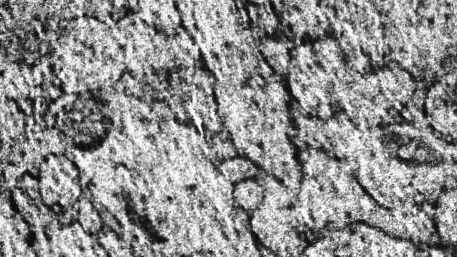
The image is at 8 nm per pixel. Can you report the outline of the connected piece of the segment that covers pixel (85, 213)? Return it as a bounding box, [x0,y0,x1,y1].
[77,196,103,234]

